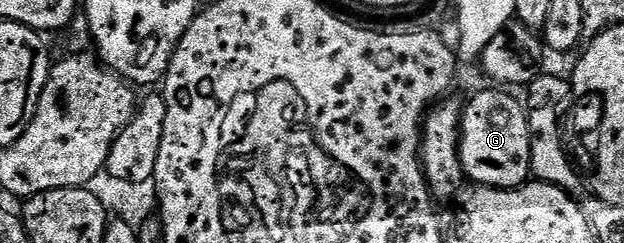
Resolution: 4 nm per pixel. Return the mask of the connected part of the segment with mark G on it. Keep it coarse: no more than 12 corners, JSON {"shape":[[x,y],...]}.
{"shape":[[511,91],[462,108],[460,164],[476,186],[529,179],[530,130]]}

